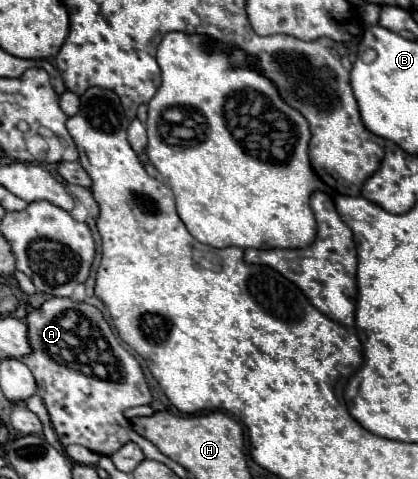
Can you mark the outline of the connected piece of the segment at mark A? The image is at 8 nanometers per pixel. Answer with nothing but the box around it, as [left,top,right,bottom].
[21,298,169,460]

